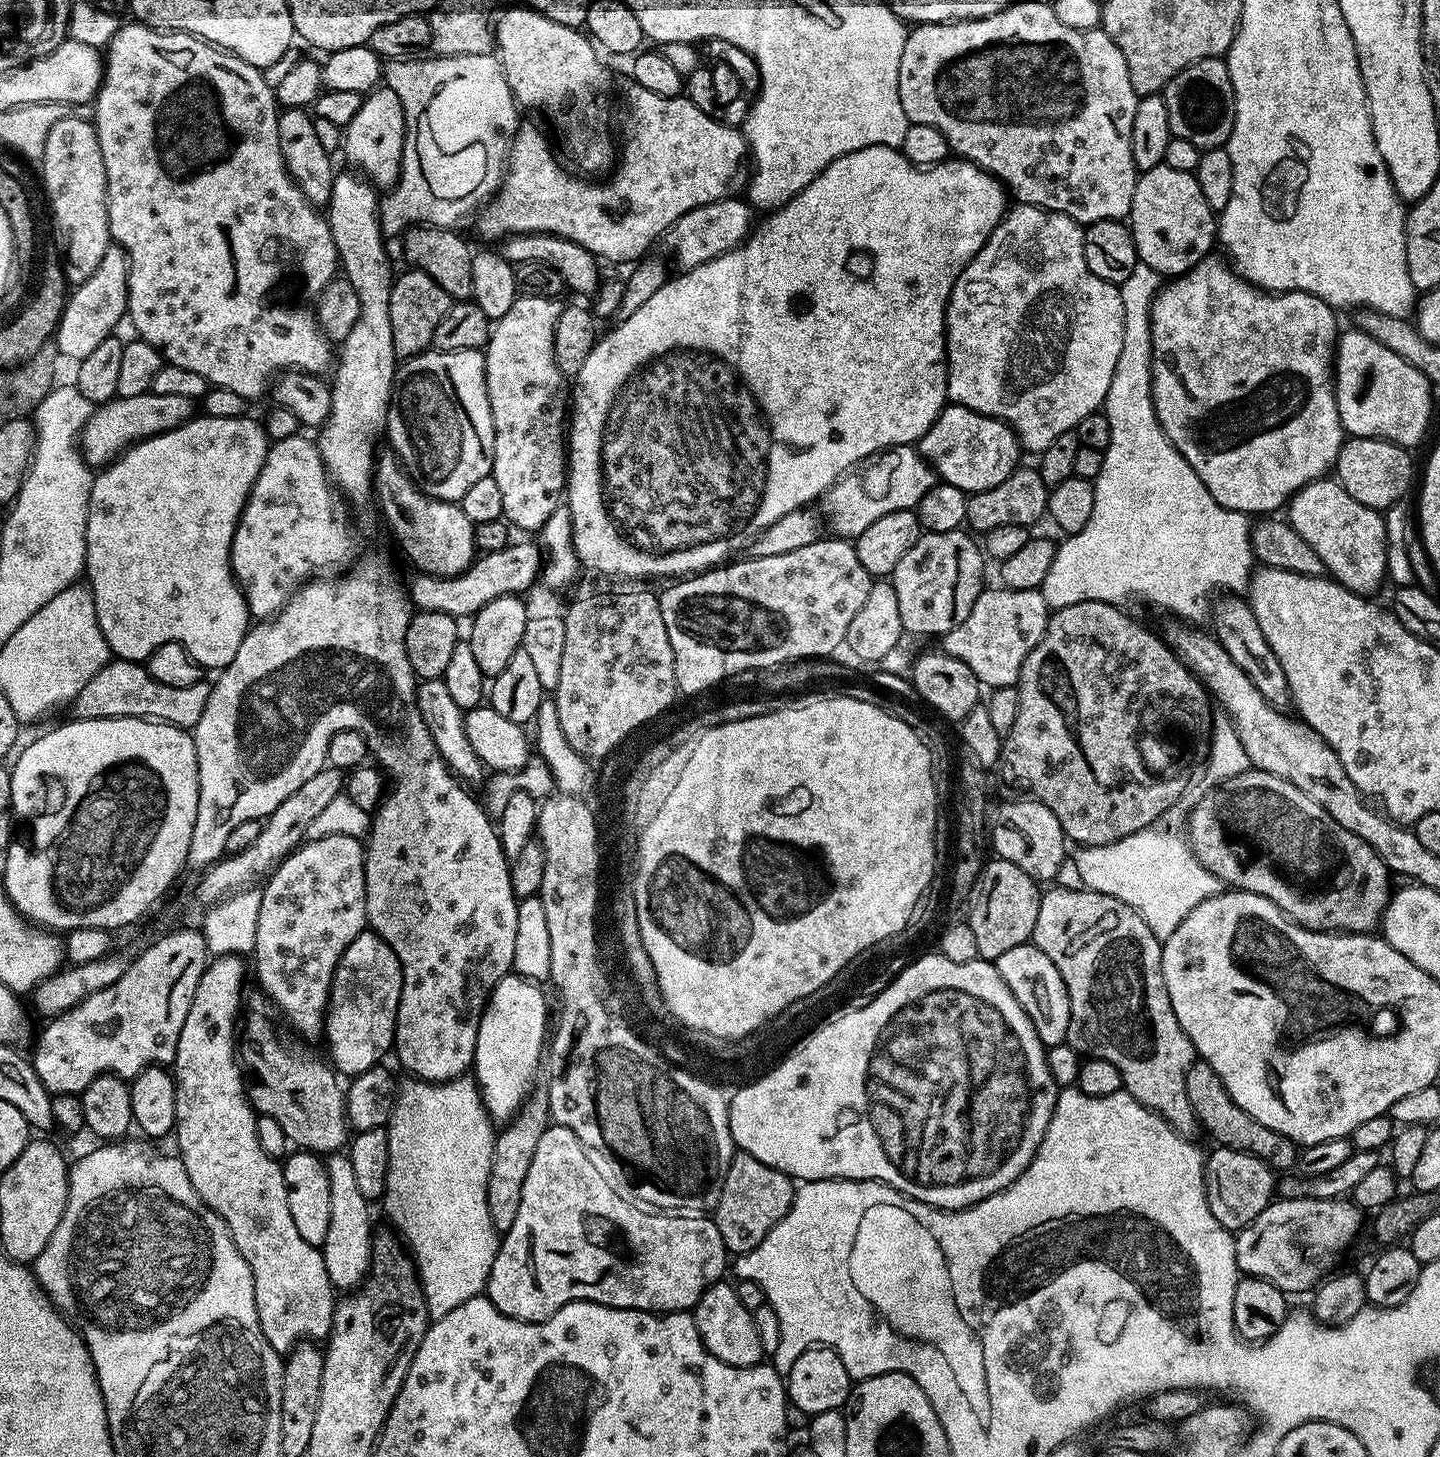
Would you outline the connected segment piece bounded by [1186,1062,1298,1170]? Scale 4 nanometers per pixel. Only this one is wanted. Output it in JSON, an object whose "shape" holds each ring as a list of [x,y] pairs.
{"shape":[[[1203,1062],[1193,1064],[1186,1078],[1186,1092],[1190,1098],[1190,1106],[1195,1114],[1199,1127],[1205,1128],[1216,1139],[1217,1145],[1233,1148],[1239,1152],[1249,1152],[1273,1169],[1288,1168],[1295,1165],[1298,1160],[1298,1148],[1291,1140],[1279,1136],[1274,1130],[1262,1126],[1246,1110],[1242,1110],[1230,1098],[1230,1094],[1224,1088],[1224,1083],[1212,1072],[1212,1067]]]}

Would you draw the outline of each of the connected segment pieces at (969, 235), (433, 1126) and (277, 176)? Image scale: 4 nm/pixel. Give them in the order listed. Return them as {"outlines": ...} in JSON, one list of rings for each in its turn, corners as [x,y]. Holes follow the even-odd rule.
{"outlines":[[[[879,144],[879,145],[878,145],[878,146],[870,146],[870,147],[869,147],[869,148],[863,148],[863,149],[862,149],[862,150],[858,150],[858,151],[857,151],[857,152],[851,152],[851,153],[850,153],[850,154],[846,154],[846,155],[845,155],[845,156],[839,156],[839,158],[837,158],[837,159],[836,159],[836,160],[832,160],[832,162],[831,162],[831,164],[830,164],[830,166],[828,166],[828,167],[827,167],[827,168],[826,168],[826,170],[822,170],[822,171],[821,171],[821,172],[820,172],[820,173],[819,173],[819,174],[818,174],[818,175],[817,175],[817,176],[816,176],[816,177],[815,177],[815,178],[814,178],[814,182],[810,182],[810,186],[806,186],[806,187],[805,187],[805,188],[803,188],[803,189],[802,189],[802,191],[800,191],[800,192],[797,192],[797,194],[796,194],[796,196],[795,196],[795,198],[793,198],[793,200],[787,200],[787,201],[786,201],[786,203],[785,203],[785,204],[783,204],[783,206],[782,206],[782,207],[781,207],[781,208],[778,208],[778,209],[775,209],[775,210],[772,210],[772,211],[769,211],[769,212],[768,212],[768,213],[767,213],[767,215],[765,215],[765,216],[768,216],[768,217],[766,217],[766,218],[765,218],[765,220],[764,220],[764,221],[762,221],[762,222],[761,222],[761,224],[760,224],[760,221],[759,221],[759,223],[757,223],[757,224],[756,224],[756,225],[755,225],[755,227],[753,227],[753,228],[752,228],[752,229],[751,229],[751,232],[750,232],[750,235],[749,235],[749,236],[748,236],[748,237],[747,237],[747,239],[745,239],[745,241],[744,241],[744,243],[743,243],[743,244],[741,244],[741,245],[740,245],[740,247],[739,247],[739,248],[731,248],[731,249],[730,249],[730,250],[729,250],[729,251],[728,251],[728,252],[727,252],[727,253],[726,253],[726,254],[722,254],[722,255],[721,255],[721,256],[719,256],[719,257],[718,257],[718,258],[714,258],[714,259],[713,259],[713,260],[708,260],[708,261],[707,261],[707,262],[706,262],[706,263],[704,263],[704,264],[698,264],[698,265],[695,265],[695,266],[692,266],[692,267],[689,267],[689,269],[690,269],[690,270],[689,270],[689,272],[688,272],[688,273],[686,273],[686,274],[685,274],[685,276],[676,276],[676,277],[675,277],[675,275],[673,275],[673,276],[672,276],[672,277],[671,277],[671,278],[668,278],[668,279],[667,279],[667,280],[666,280],[666,282],[665,282],[665,284],[664,284],[664,285],[662,285],[662,286],[661,286],[661,289],[660,289],[660,290],[658,290],[658,292],[657,292],[657,293],[656,293],[656,294],[653,294],[653,295],[651,295],[651,297],[650,297],[650,298],[649,298],[649,299],[647,299],[647,301],[646,301],[646,302],[645,302],[645,303],[643,303],[643,305],[642,305],[642,306],[639,306],[639,308],[638,308],[638,310],[636,310],[636,311],[635,311],[635,312],[634,312],[634,314],[632,314],[632,315],[631,315],[631,316],[630,316],[630,317],[626,317],[626,318],[623,318],[623,319],[621,319],[621,320],[620,320],[620,321],[619,321],[619,323],[620,323],[620,325],[618,325],[618,326],[617,326],[617,328],[616,328],[616,329],[614,329],[614,330],[613,330],[613,332],[608,332],[608,333],[606,333],[606,334],[605,334],[605,336],[604,336],[604,333],[603,333],[603,335],[601,335],[601,336],[600,336],[600,337],[599,337],[599,339],[597,339],[597,341],[596,341],[596,345],[595,345],[595,346],[594,346],[594,350],[590,350],[590,358],[586,358],[586,362],[585,362],[585,363],[584,363],[584,364],[583,364],[583,366],[582,366],[582,370],[581,370],[581,371],[580,371],[580,373],[578,373],[578,375],[577,375],[577,376],[575,376],[575,377],[574,377],[574,384],[576,384],[576,393],[575,393],[575,392],[574,392],[574,391],[573,391],[573,392],[572,392],[572,393],[571,393],[571,396],[570,396],[570,431],[569,431],[569,432],[568,432],[568,433],[567,433],[567,436],[566,436],[566,503],[567,503],[567,504],[568,504],[568,506],[569,506],[569,508],[570,508],[570,514],[571,514],[571,515],[572,515],[572,520],[573,520],[573,536],[578,536],[578,538],[573,538],[573,544],[574,544],[574,545],[575,545],[575,547],[577,547],[577,546],[579,546],[579,544],[580,544],[580,540],[584,540],[584,542],[582,542],[582,544],[586,544],[586,540],[594,540],[594,548],[596,548],[596,552],[598,552],[598,554],[606,554],[606,556],[608,556],[608,558],[616,558],[616,556],[618,556],[618,560],[614,560],[614,562],[616,562],[616,578],[626,578],[626,576],[672,576],[672,575],[676,575],[676,578],[684,578],[684,577],[687,577],[687,576],[688,576],[688,575],[689,575],[689,574],[699,574],[699,573],[701,573],[701,572],[703,572],[703,571],[705,571],[705,570],[708,570],[708,569],[711,569],[711,568],[712,568],[712,567],[713,567],[713,566],[716,566],[716,565],[719,565],[719,564],[720,564],[720,563],[721,563],[721,561],[723,561],[723,560],[724,560],[724,559],[727,559],[727,558],[728,558],[728,557],[726,557],[726,556],[728,556],[728,555],[730,555],[730,554],[731,554],[731,552],[736,552],[736,551],[738,551],[738,550],[739,550],[739,548],[744,548],[744,549],[747,549],[747,548],[748,548],[748,547],[749,547],[749,545],[751,545],[751,543],[752,543],[752,541],[753,541],[753,539],[754,539],[754,538],[755,538],[755,537],[757,537],[757,536],[759,536],[759,535],[760,535],[760,533],[761,533],[761,532],[763,532],[763,531],[764,531],[764,529],[765,529],[765,528],[769,528],[769,526],[771,526],[771,525],[772,525],[772,524],[773,524],[773,523],[774,523],[774,522],[778,522],[778,518],[782,518],[782,517],[783,517],[783,516],[785,516],[785,515],[786,515],[786,514],[790,514],[790,513],[791,513],[791,512],[794,512],[794,511],[797,511],[797,510],[800,510],[800,509],[803,509],[803,508],[804,508],[804,507],[805,507],[805,506],[808,506],[808,503],[810,503],[810,502],[811,502],[811,500],[816,500],[816,499],[818,499],[818,498],[819,498],[819,496],[820,496],[820,495],[821,495],[821,496],[820,496],[820,499],[821,499],[821,497],[823,497],[823,496],[824,496],[824,495],[825,495],[825,493],[827,493],[827,492],[828,492],[828,491],[829,491],[829,489],[831,489],[831,487],[832,487],[832,485],[833,485],[833,484],[835,484],[835,483],[836,483],[836,481],[837,481],[837,480],[839,480],[839,479],[840,479],[840,477],[841,477],[841,476],[843,476],[843,475],[845,475],[845,473],[847,473],[847,472],[848,472],[848,471],[849,471],[849,469],[851,469],[851,468],[852,468],[852,467],[853,467],[853,466],[856,466],[856,465],[859,465],[859,464],[860,464],[860,463],[861,463],[861,462],[864,462],[864,461],[867,461],[867,460],[868,460],[868,459],[869,459],[869,458],[871,458],[871,457],[873,457],[873,456],[875,456],[875,455],[876,455],[876,453],[878,453],[878,452],[883,452],[883,451],[884,451],[884,449],[885,449],[885,448],[893,448],[893,447],[894,447],[894,446],[898,446],[898,445],[899,445],[899,444],[910,444],[910,445],[915,445],[915,444],[916,444],[916,443],[917,443],[917,442],[918,442],[918,441],[920,441],[920,440],[921,440],[921,439],[922,439],[922,438],[923,438],[923,437],[924,437],[924,435],[925,435],[925,434],[926,434],[926,430],[930,430],[930,426],[931,426],[931,425],[932,425],[932,423],[933,423],[933,422],[935,422],[935,421],[936,421],[936,420],[937,420],[937,419],[938,419],[938,417],[939,417],[939,416],[940,416],[940,411],[941,411],[941,410],[942,410],[942,409],[944,409],[944,407],[945,407],[945,406],[946,406],[946,405],[947,405],[947,404],[948,404],[948,403],[949,403],[949,398],[948,398],[948,365],[947,365],[947,363],[946,363],[946,345],[945,345],[945,342],[944,342],[944,318],[945,318],[945,315],[946,315],[946,313],[947,313],[947,311],[948,311],[948,299],[949,299],[949,298],[950,298],[950,294],[951,294],[951,293],[952,293],[952,291],[953,291],[953,290],[954,290],[954,282],[958,282],[958,278],[959,278],[959,277],[960,277],[960,275],[961,275],[961,274],[962,274],[962,270],[963,270],[963,269],[964,269],[964,268],[965,268],[965,266],[966,266],[966,265],[968,265],[968,263],[970,263],[970,262],[971,262],[971,261],[972,261],[972,259],[973,259],[973,258],[975,258],[975,257],[976,257],[976,255],[977,255],[977,254],[978,254],[978,253],[979,253],[979,252],[980,252],[980,251],[981,251],[981,250],[982,250],[982,246],[983,246],[983,245],[984,245],[984,244],[985,244],[985,243],[986,243],[986,242],[987,242],[987,240],[988,240],[988,235],[989,235],[989,234],[991,234],[991,232],[993,232],[993,230],[995,230],[995,229],[996,229],[996,227],[997,227],[997,226],[999,226],[999,224],[1000,224],[1000,221],[1001,221],[1001,220],[1003,220],[1003,219],[1004,219],[1004,217],[1005,217],[1005,215],[1006,215],[1006,207],[1005,207],[1005,208],[1004,208],[1004,192],[1005,192],[1005,196],[1006,196],[1006,188],[1005,188],[1005,185],[1003,185],[1003,184],[1001,184],[1001,183],[1000,183],[1000,181],[999,181],[999,180],[997,180],[997,179],[996,179],[996,177],[995,177],[995,176],[993,176],[993,175],[992,175],[992,173],[991,173],[991,172],[986,172],[986,171],[984,171],[984,169],[983,169],[983,168],[979,168],[979,167],[978,167],[978,165],[977,165],[977,164],[971,164],[971,162],[970,162],[970,161],[968,161],[968,160],[965,160],[965,159],[963,159],[963,158],[949,158],[949,159],[947,159],[947,160],[945,160],[945,161],[944,161],[944,163],[942,163],[942,164],[933,164],[933,165],[931,165],[931,166],[921,166],[921,165],[919,165],[919,164],[911,164],[911,163],[910,163],[910,161],[908,161],[908,160],[907,160],[907,158],[906,158],[906,157],[905,157],[905,156],[904,156],[904,154],[903,154],[903,151],[901,151],[901,149],[900,149],[900,148],[887,148],[887,146],[885,146],[885,144]],[[604,544],[608,544],[608,546],[606,546],[606,548],[608,548],[608,550],[610,550],[610,548],[612,548],[612,550],[614,550],[614,554],[610,554],[610,552],[602,552],[602,550],[604,550]]],[[[463,1076],[443,1084],[425,1083],[419,1080],[408,1080],[401,1083],[397,1091],[396,1101],[393,1104],[391,1118],[387,1127],[387,1180],[384,1186],[382,1205],[389,1220],[394,1224],[393,1229],[405,1242],[412,1259],[416,1263],[416,1270],[420,1273],[424,1301],[428,1307],[428,1315],[432,1320],[442,1318],[454,1310],[454,1306],[462,1306],[470,1298],[481,1295],[488,1287],[488,1275],[492,1272],[494,1258],[498,1247],[498,1233],[492,1224],[490,1210],[488,1209],[488,1179],[492,1169],[492,1158],[496,1154],[497,1133],[492,1132],[492,1120],[488,1117],[489,1109],[486,1107],[479,1087],[473,1077]]],[[[131,22],[132,24],[120,26],[113,38],[106,47],[106,63],[104,65],[104,80],[100,83],[100,90],[96,93],[94,109],[94,123],[96,133],[98,134],[98,146],[102,146],[102,162],[106,166],[106,190],[108,191],[108,230],[111,239],[119,247],[123,248],[128,256],[128,310],[127,319],[132,319],[132,324],[136,327],[135,335],[139,339],[145,340],[150,346],[154,346],[160,355],[164,357],[167,363],[174,366],[182,366],[182,370],[194,370],[194,374],[202,374],[202,378],[208,380],[209,385],[217,388],[232,390],[234,394],[242,394],[242,398],[249,402],[255,401],[255,396],[265,395],[266,384],[264,388],[264,379],[268,375],[279,373],[281,370],[288,369],[311,369],[311,364],[320,364],[324,360],[324,352],[320,349],[322,345],[322,333],[318,327],[318,320],[311,311],[304,308],[296,308],[296,268],[304,268],[308,264],[308,252],[329,252],[335,253],[334,238],[328,225],[327,219],[320,216],[315,207],[305,200],[300,189],[292,183],[288,177],[288,172],[284,169],[283,157],[279,152],[278,144],[278,122],[281,113],[278,111],[276,103],[276,94],[272,87],[266,82],[263,71],[256,68],[253,64],[248,64],[242,58],[232,55],[231,52],[225,52],[222,48],[208,43],[207,40],[201,40],[198,36],[191,36],[189,32],[169,32],[167,30],[157,30],[149,28],[146,24]]]]}

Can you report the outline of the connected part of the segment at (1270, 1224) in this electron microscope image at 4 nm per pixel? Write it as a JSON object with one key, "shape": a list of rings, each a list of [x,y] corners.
{"shape":[[[1276,1198],[1254,1222],[1235,1233],[1237,1266],[1244,1276],[1269,1280],[1286,1294],[1311,1293],[1360,1232],[1361,1209],[1348,1198]]]}

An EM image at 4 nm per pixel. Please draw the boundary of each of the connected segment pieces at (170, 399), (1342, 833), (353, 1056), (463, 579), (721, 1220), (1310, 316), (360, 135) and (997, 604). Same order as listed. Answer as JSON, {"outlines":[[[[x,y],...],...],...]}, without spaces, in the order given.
{"outlines":[[[[144,392],[141,396],[121,396],[99,405],[91,418],[84,424],[84,430],[78,437],[78,447],[89,466],[107,466],[125,450],[141,440],[152,436],[161,436],[163,432],[174,430],[186,421],[193,419],[193,401],[178,398],[178,394],[154,394]]],[[[1244,770],[1239,776],[1229,776],[1223,784],[1211,789],[1205,796],[1208,797],[1202,802],[1200,800],[1191,811],[1188,835],[1191,837],[1192,848],[1197,858],[1199,858],[1199,862],[1209,872],[1216,875],[1224,886],[1238,892],[1249,892],[1250,894],[1265,896],[1270,902],[1274,902],[1274,906],[1278,906],[1278,910],[1282,910],[1289,920],[1299,924],[1302,928],[1309,928],[1312,932],[1368,934],[1375,929],[1372,928],[1375,924],[1377,927],[1381,923],[1384,910],[1388,907],[1390,899],[1390,891],[1388,892],[1390,869],[1385,866],[1379,854],[1366,841],[1354,834],[1350,834],[1350,830],[1346,830],[1338,822],[1334,822],[1332,815],[1322,806],[1318,806],[1318,802],[1314,802],[1314,798],[1310,798],[1310,794],[1298,790],[1298,786],[1294,786],[1269,772]]],[[[366,930],[350,942],[342,954],[340,965],[336,967],[326,1013],[328,1052],[332,1055],[331,1063],[337,1073],[345,1072],[348,1078],[355,1078],[377,1067],[383,1061],[380,1059],[393,1051],[403,985],[398,958],[381,936]]],[[[509,543],[497,552],[481,555],[461,576],[439,578],[417,575],[417,580],[412,584],[412,592],[410,588],[411,603],[415,607],[417,604],[425,613],[443,614],[451,618],[459,618],[458,616],[471,618],[499,596],[524,594],[532,583],[537,583],[538,573],[542,567],[541,549],[536,544],[535,546]]],[[[737,1151],[728,1167],[720,1201],[716,1203],[714,1209],[714,1219],[718,1226],[718,1234],[722,1236],[722,1242],[729,1253],[743,1254],[759,1246],[766,1238],[766,1234],[770,1234],[770,1230],[774,1230],[774,1226],[778,1226],[778,1222],[782,1222],[782,1218],[791,1210],[793,1195],[793,1177],[787,1176],[786,1173],[780,1172],[776,1168],[771,1168],[762,1162],[758,1162],[758,1158],[754,1158],[749,1152]]],[[[1209,254],[1184,275],[1165,283],[1156,295],[1156,300],[1152,303],[1152,401],[1166,438],[1182,454],[1182,458],[1194,466],[1198,478],[1202,478],[1206,490],[1214,494],[1219,504],[1245,514],[1272,514],[1275,513],[1272,512],[1275,508],[1283,509],[1300,489],[1321,479],[1327,473],[1324,471],[1327,468],[1329,471],[1335,465],[1336,456],[1346,439],[1344,427],[1340,425],[1334,383],[1337,313],[1331,304],[1308,292],[1275,293],[1258,288],[1225,264],[1216,254]]],[[[380,86],[365,95],[362,110],[358,110],[348,127],[343,129],[342,152],[348,155],[354,167],[361,168],[356,170],[363,173],[377,189],[388,190],[396,183],[400,173],[404,133],[404,107],[398,94],[386,86]]],[[[1003,586],[985,587],[974,602],[966,622],[942,636],[943,651],[966,662],[981,685],[989,689],[1011,688],[1020,679],[1020,667],[1038,646],[1048,628],[1050,609],[1044,596],[1035,588],[1018,590]]]]}

